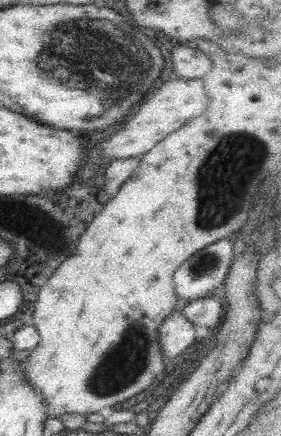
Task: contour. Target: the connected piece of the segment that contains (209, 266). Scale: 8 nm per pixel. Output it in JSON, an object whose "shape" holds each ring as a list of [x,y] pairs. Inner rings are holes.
{"shape":[[[233,237],[218,240],[189,256],[174,273],[173,283],[177,300],[191,303],[202,298],[221,294],[225,278],[230,270],[230,262],[234,260]]]}

